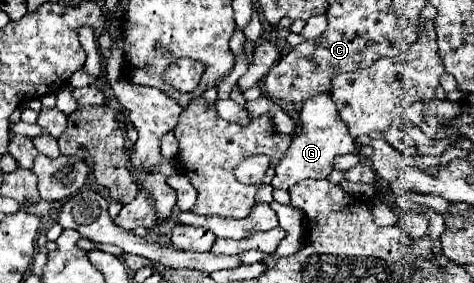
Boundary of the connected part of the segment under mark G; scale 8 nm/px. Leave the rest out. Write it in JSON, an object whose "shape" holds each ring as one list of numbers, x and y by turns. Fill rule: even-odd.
{"shape":[[317,94,305,100,305,108,301,108,299,118,301,118,301,132,293,136,293,142,285,152,285,158,275,168,275,178,271,182,271,186,275,188,289,190,293,184,305,178,327,178,333,170,335,156,357,152,355,138,349,134,347,124,339,118,339,112,333,104,331,94]]}

